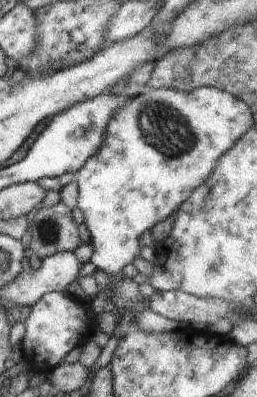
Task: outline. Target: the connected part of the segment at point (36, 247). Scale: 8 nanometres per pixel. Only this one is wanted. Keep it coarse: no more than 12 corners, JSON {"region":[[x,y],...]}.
{"region":[[41,207],[30,223],[30,249],[41,259],[81,243],[72,210]]}

